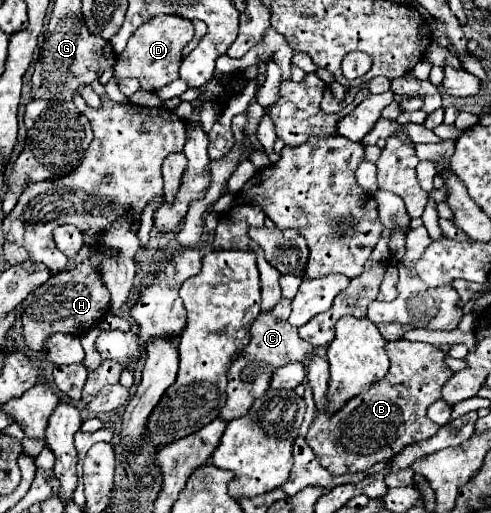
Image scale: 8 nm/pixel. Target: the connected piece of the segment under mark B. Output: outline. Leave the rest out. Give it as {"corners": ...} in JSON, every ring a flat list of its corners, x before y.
{"corners":[[406,340,388,342,386,350,390,356,388,374,368,392,362,392,352,398,342,410,332,416,322,414,328,390,328,362,320,356,306,360,308,382,312,384,318,408,316,418,308,430,306,442,314,450,320,464,334,476,366,472,370,466,374,466,374,462,390,460,408,444,432,438,440,428,438,424,428,420,426,408,432,402,440,400,444,382,454,374,444,362,446,354,432,344]]}

